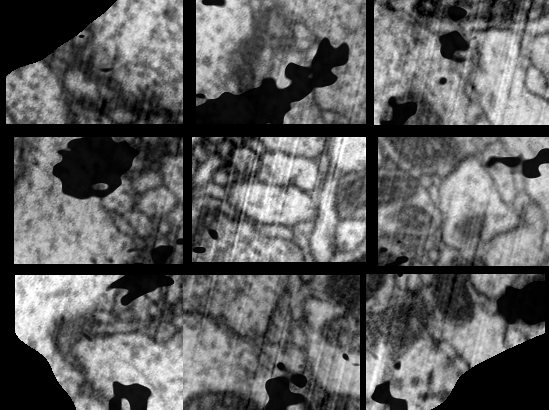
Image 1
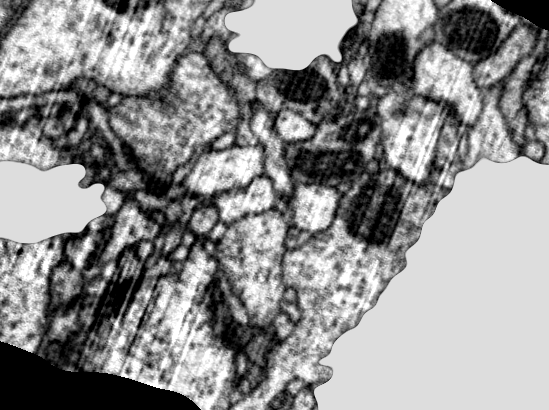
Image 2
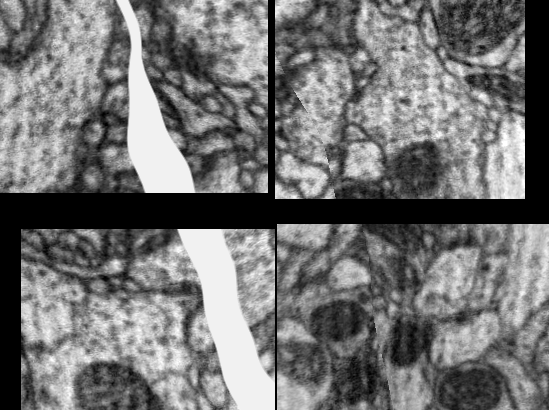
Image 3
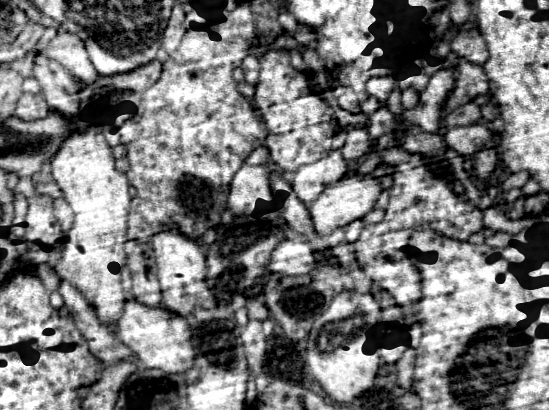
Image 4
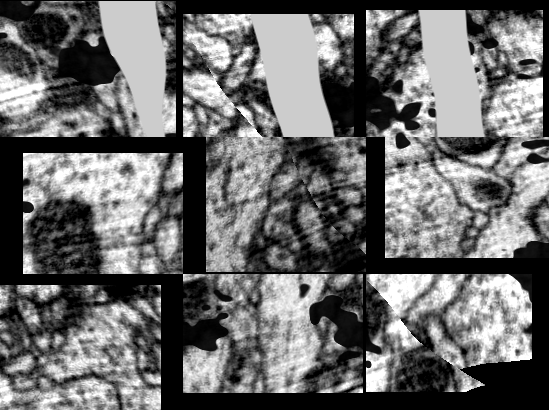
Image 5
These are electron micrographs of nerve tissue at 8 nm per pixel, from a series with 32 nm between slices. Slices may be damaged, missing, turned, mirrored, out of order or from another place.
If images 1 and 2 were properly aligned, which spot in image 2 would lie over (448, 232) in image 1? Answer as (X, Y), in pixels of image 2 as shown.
(383, 110)

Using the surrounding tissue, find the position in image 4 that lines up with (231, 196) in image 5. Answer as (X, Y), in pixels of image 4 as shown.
(531, 60)

